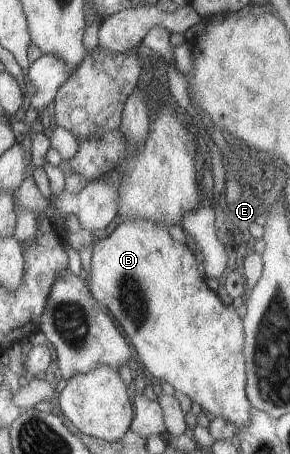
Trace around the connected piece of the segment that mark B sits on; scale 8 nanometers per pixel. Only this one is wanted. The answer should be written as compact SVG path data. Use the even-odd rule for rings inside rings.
M141 218L119 220L112 233L106 236L103 239L98 236L92 245L91 284L87 287L93 299L105 305L111 317L117 319L129 343L133 344L141 373L169 383L174 390L187 395L208 417L225 418L237 431L247 427L251 405L245 395L242 319L233 306L223 305L217 294L207 288L205 277L197 271L195 253L172 239L165 226Z

